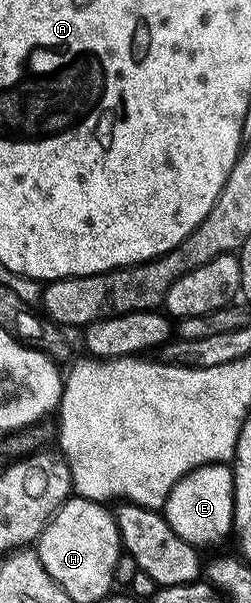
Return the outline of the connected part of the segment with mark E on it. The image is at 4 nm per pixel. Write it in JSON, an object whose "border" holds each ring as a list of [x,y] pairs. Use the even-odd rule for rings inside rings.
{"border":[[[228,464],[192,469],[171,487],[163,510],[165,522],[187,543],[198,547],[217,545],[233,533],[233,471]]]}

